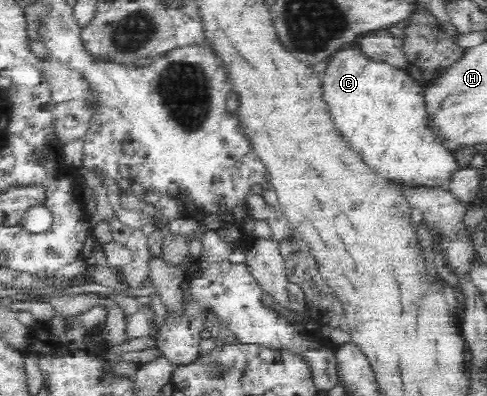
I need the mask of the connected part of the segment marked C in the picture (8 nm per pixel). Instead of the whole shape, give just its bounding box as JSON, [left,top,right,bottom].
[322,45,459,188]

